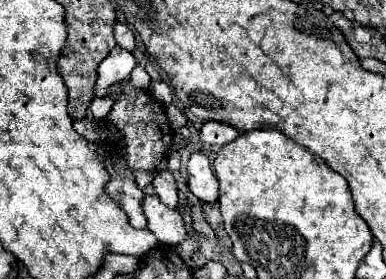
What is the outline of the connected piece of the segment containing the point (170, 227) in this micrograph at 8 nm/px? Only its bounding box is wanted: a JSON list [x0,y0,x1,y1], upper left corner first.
[142,195,186,245]

